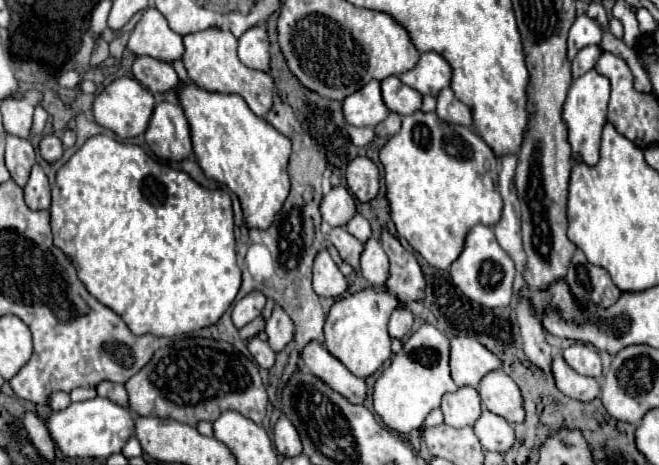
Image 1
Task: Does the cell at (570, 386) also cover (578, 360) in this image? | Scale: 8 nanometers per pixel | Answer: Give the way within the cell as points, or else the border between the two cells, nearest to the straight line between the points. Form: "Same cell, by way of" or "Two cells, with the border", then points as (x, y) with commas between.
Two cells, with the border (561, 351), (565, 362), (575, 372), (579, 372), (583, 376), (596, 378), (601, 382)

